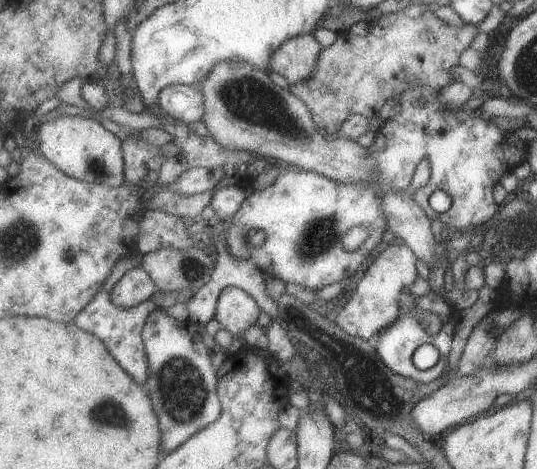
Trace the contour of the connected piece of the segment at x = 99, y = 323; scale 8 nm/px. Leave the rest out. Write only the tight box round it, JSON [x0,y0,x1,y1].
[76,255,159,387]

